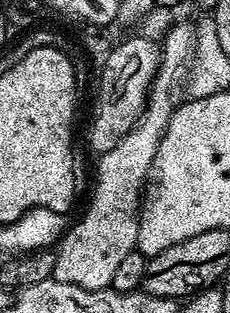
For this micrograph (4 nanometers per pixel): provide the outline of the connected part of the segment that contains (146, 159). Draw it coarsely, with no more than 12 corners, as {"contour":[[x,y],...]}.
{"contour":[[175,23],[142,117],[96,163],[51,278],[102,291],[136,250],[142,192],[196,32]]}

